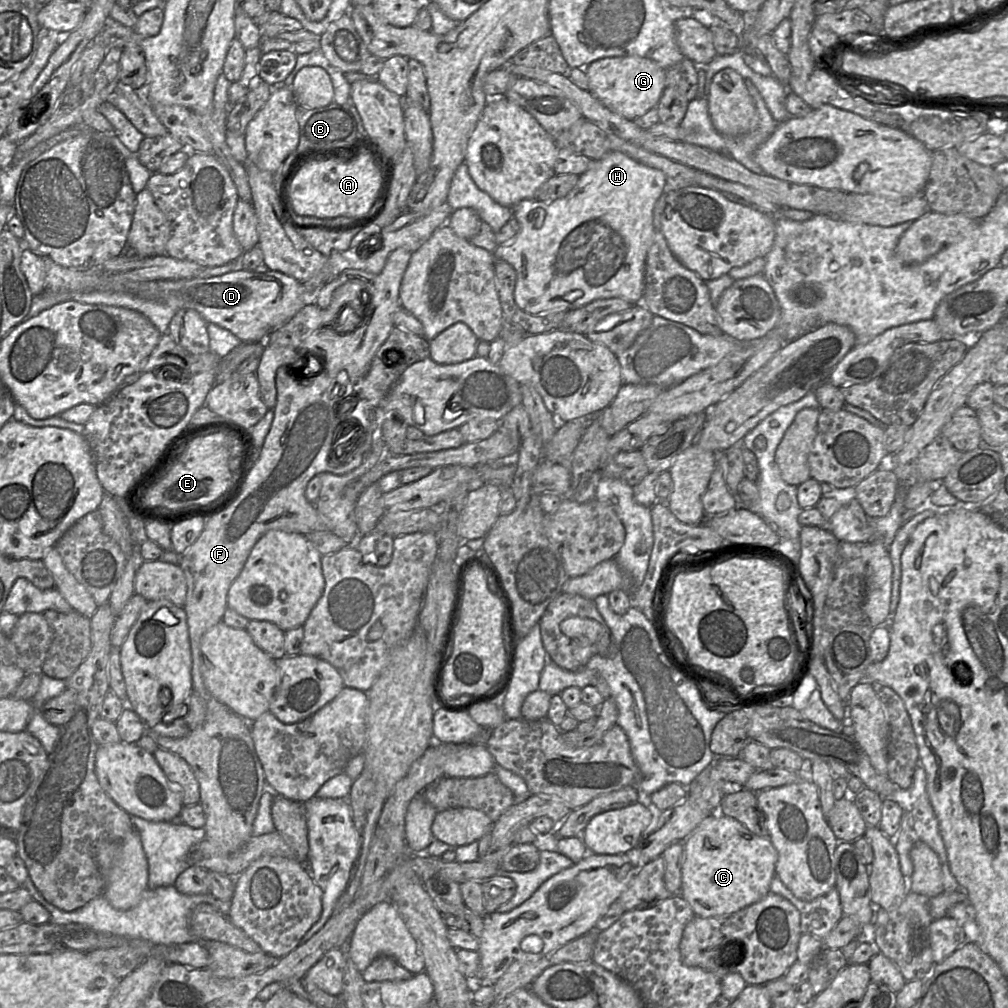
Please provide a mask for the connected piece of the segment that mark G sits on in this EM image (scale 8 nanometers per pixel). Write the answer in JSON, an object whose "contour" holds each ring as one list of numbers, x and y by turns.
{"contour":[[637,56,599,59,584,69,589,92,618,115,634,121,654,109,666,86,666,70,656,62]]}

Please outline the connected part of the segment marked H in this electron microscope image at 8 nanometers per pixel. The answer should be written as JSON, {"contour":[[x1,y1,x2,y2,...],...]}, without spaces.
{"contour":[[613,151,606,154,600,160,593,161,590,168,579,175,576,186,566,196,552,202,524,199,514,205,511,209,513,217,519,222,519,232,510,242,498,245,492,254,495,260,508,262,516,272,514,299,517,306,527,313,541,314,550,311,568,311,580,308,594,300,614,297,622,298,632,305,641,304,644,293,646,258,655,234,653,210,656,202,665,190,665,185,666,177,660,170,643,165,624,153]]}

